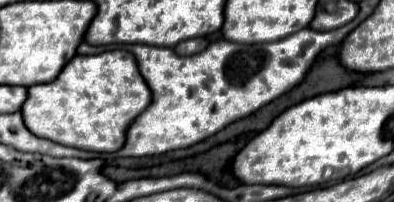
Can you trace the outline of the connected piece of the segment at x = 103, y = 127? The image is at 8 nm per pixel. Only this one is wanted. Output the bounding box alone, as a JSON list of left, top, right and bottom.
[21,50,151,152]

